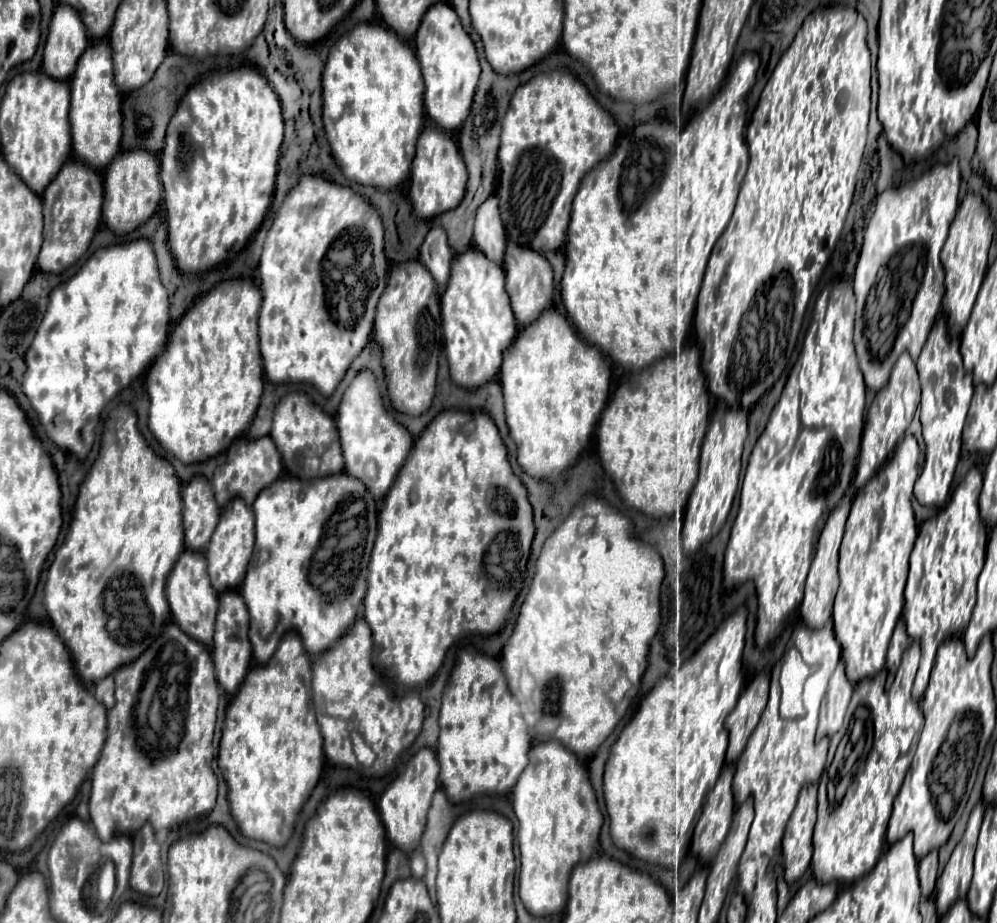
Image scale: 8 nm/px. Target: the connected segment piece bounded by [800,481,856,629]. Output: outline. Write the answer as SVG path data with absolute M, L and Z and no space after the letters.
M850 481L850 487L846 489L844 497L828 515L826 525L824 525L820 539L818 539L818 545L816 545L816 555L814 555L814 561L810 565L810 571L808 571L808 579L806 579L806 587L804 587L804 599L800 605L800 615L806 623L806 627L810 627L810 629L824 627L826 621L832 617L832 601L834 601L834 595L838 589L838 547L840 547L842 535L844 535L844 523L846 523L854 493L856 493L856 489L854 489L854 483Z

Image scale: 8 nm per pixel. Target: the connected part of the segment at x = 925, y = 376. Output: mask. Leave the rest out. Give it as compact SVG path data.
M941 316L930 335L922 353L916 361L920 383L922 383L922 403L920 403L920 421L922 421L922 435L926 441L926 457L920 477L914 487L914 495L922 505L928 507L942 507L946 505L954 469L960 457L962 445L962 431L974 392L972 375L966 373L960 353L960 341L948 335L948 327L944 316Z

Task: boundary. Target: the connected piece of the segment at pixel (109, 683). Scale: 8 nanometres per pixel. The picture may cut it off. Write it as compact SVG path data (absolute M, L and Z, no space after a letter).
M108 675L108 677L100 679L94 685L94 695L96 695L98 701L102 701L110 709L114 705L114 677Z

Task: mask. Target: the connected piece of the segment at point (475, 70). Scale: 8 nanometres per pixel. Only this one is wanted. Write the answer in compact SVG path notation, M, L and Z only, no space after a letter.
M446 1L434 3L422 17L422 23L414 35L416 57L424 77L424 107L430 119L444 131L454 131L468 117L474 89L480 77L480 65L472 39L462 27L462 21L454 7Z

